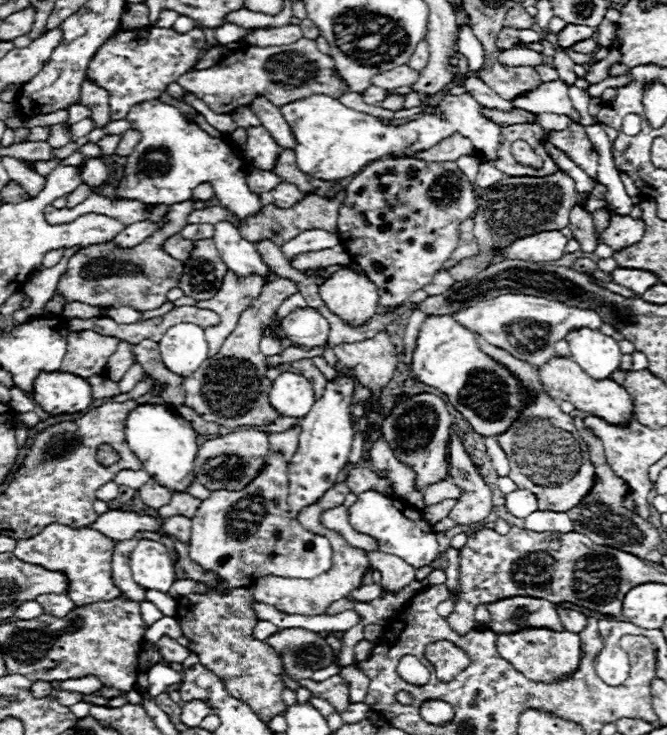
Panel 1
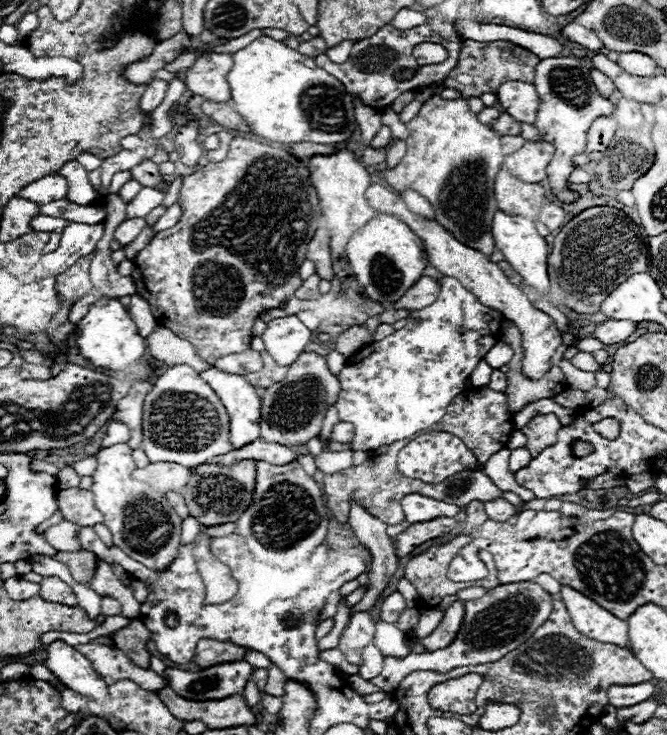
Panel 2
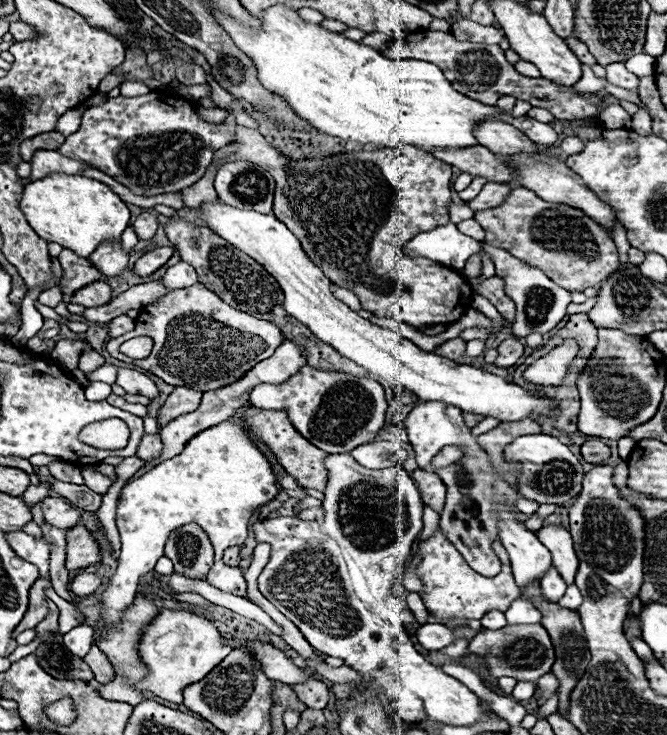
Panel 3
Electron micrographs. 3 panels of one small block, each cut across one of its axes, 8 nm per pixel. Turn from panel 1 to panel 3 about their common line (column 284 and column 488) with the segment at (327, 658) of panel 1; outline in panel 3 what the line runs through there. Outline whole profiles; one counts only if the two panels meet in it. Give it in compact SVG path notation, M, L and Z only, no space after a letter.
M508 624L498 632L482 630L470 640L468 652L482 656L484 662L488 664L490 676L496 680L502 676L512 676L518 682L534 682L540 676L548 674L554 662L554 648L552 648L550 636L540 624L520 624L520 626Z

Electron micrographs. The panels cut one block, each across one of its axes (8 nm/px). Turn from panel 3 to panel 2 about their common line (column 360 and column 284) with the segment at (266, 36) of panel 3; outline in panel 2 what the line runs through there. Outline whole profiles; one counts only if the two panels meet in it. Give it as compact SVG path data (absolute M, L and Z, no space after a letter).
M260 36L234 52L232 60L234 66L228 74L232 102L254 134L280 144L338 144L350 140L358 128L354 124L354 100L344 84L284 42Z

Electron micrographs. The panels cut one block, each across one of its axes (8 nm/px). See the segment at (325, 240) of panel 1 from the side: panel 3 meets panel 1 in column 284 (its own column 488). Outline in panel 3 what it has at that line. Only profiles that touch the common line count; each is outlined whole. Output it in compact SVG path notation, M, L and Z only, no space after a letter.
M486 242L482 244L482 248L496 264L496 276L500 276L506 282L506 294L510 294L510 298L516 302L516 320L512 324L512 334L522 340L530 332L538 332L538 334L550 332L566 316L566 306L572 302L570 292L554 284L548 276L538 272L536 268L522 264L518 258L510 256L510 252Z

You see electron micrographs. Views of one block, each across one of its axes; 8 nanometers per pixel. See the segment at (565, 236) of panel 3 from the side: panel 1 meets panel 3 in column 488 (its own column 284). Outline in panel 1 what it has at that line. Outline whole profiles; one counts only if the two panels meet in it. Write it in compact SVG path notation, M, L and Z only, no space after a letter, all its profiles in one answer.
M344 192L340 196L336 196L334 200L316 196L316 194L308 194L304 200L300 200L300 204L292 206L292 208L276 208L274 204L264 206L256 216L248 216L240 222L238 230L240 234L250 240L250 242L260 242L260 240L276 240L276 244L284 244L292 238L296 238L300 232L304 230L326 230L326 232L336 232L336 218L338 218L338 208L344 200Z

